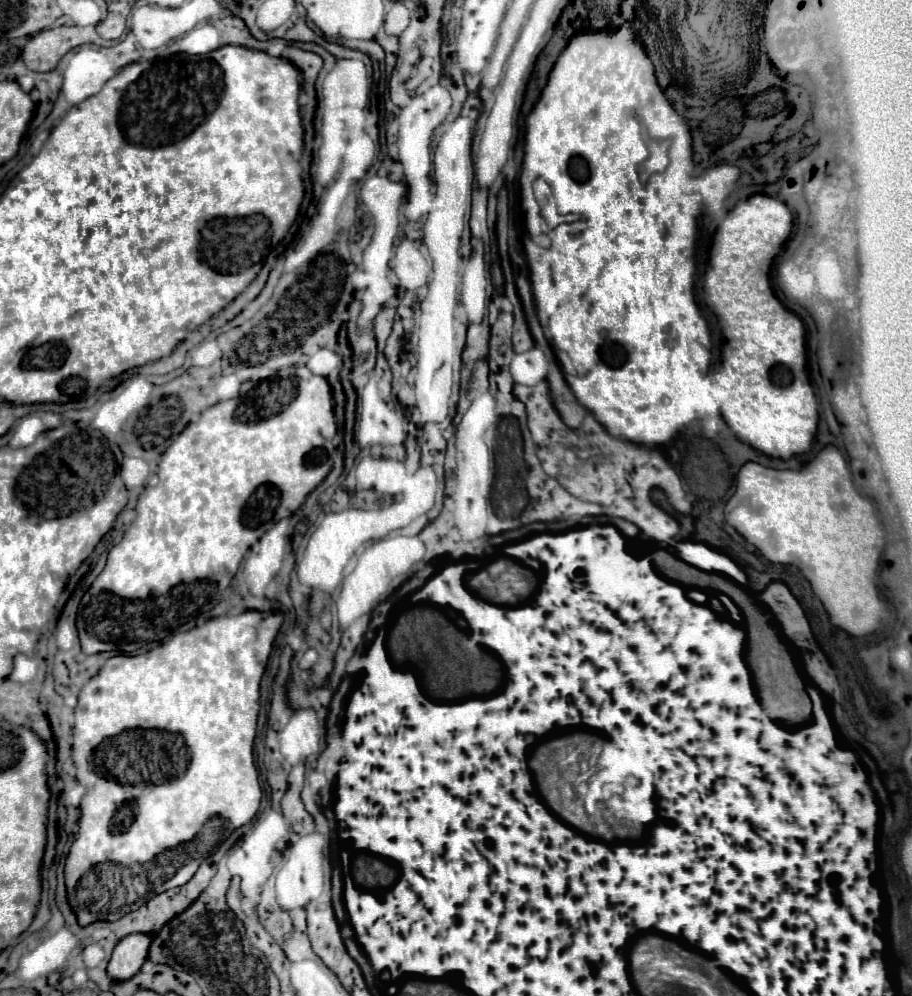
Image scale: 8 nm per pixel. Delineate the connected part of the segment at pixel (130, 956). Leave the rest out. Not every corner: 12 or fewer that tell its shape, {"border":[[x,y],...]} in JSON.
{"border":[[142,932],[116,944],[108,976],[132,978],[146,962],[152,938]]}

